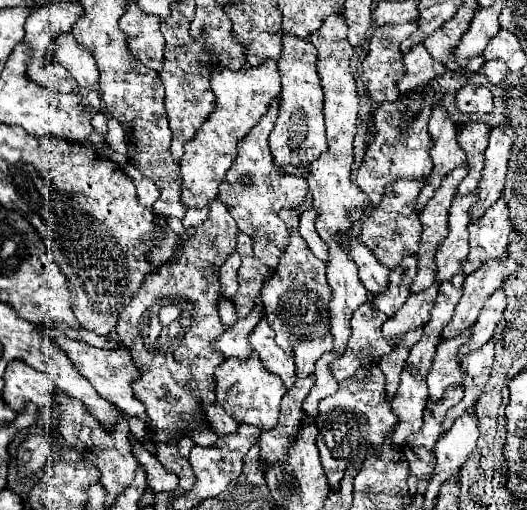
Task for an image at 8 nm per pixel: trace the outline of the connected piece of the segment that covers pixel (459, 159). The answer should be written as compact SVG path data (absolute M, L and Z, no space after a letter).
M436 105L432 109L428 131L434 139L434 147L430 151L434 169L432 169L430 177L426 179L424 189L420 191L418 205L416 205L416 209L420 209L420 211L424 209L428 199L434 195L434 191L438 189L440 181L448 175L448 171L466 165L466 153L462 153L462 147L458 145L458 129L456 129L454 121L450 119L446 107Z

